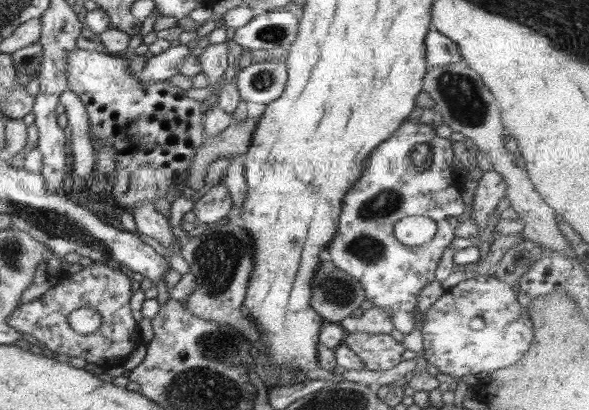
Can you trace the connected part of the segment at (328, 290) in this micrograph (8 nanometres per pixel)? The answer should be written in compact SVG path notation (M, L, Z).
M321 261L315 276L310 280L311 292L309 304L329 323L339 323L343 318L352 316L353 310L357 310L363 304L365 298L364 288L361 283L339 270L331 261Z

